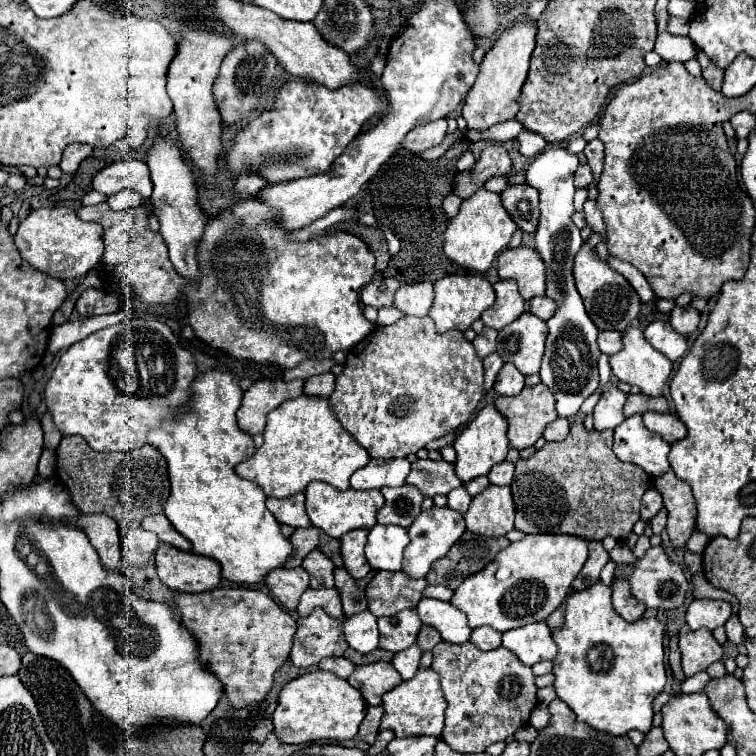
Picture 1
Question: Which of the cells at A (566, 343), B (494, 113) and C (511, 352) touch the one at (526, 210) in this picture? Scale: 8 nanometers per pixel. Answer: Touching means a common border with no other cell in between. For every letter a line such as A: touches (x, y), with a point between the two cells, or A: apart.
A: touches (538, 204)
B: apart
C: apart

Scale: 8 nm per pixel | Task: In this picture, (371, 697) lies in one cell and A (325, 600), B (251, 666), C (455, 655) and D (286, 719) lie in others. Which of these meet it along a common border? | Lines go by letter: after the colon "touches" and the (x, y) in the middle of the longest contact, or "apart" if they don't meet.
A: apart
B: apart
C: apart
D: touches (358, 690)

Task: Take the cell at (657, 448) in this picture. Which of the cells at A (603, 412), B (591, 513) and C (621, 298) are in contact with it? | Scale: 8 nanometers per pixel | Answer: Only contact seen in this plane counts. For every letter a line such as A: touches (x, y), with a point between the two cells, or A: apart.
A: touches (619, 423)
B: touches (628, 461)
C: apart

